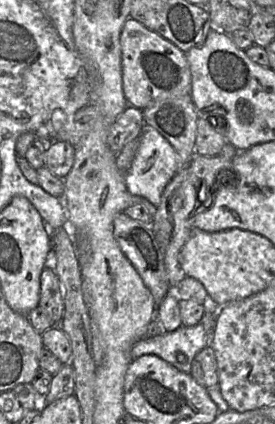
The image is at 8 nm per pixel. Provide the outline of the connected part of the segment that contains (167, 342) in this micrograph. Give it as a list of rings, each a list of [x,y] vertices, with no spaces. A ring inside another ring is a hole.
[[[199,322],[194,326],[181,325],[174,331],[144,337],[134,344],[131,356],[132,359],[136,359],[142,355],[156,355],[179,371],[190,374],[195,355],[207,345],[210,345],[210,337],[206,334],[203,324]],[[179,352],[186,356],[185,363],[178,362]]]

